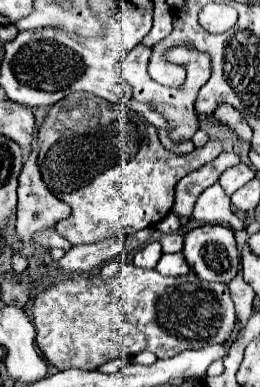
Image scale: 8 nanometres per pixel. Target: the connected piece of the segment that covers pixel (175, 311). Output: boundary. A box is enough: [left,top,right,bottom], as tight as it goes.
[32,262,236,370]

